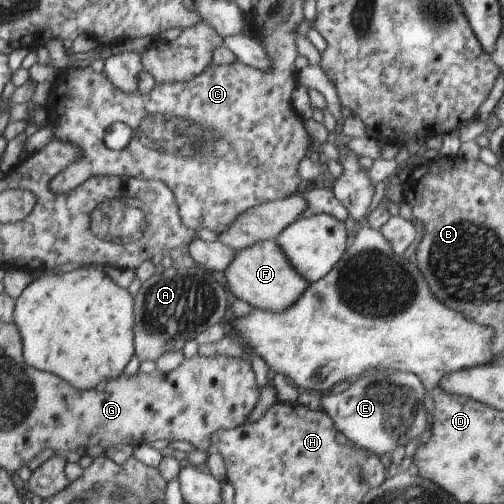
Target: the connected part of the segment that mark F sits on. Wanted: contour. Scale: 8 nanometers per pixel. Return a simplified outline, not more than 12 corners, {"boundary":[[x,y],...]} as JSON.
{"boundary":[[275,241],[234,253],[229,292],[283,313],[308,288]]}

